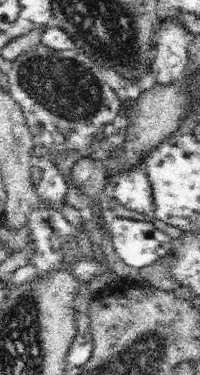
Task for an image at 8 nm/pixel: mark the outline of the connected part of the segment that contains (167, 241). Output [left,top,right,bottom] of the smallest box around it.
[107,217,173,267]

